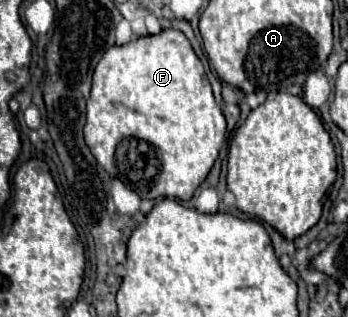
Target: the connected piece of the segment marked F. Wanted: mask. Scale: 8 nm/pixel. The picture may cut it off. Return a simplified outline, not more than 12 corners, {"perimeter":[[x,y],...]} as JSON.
{"perimeter":[[175,28],[111,46],[85,142],[141,198],[189,200],[227,124]]}

